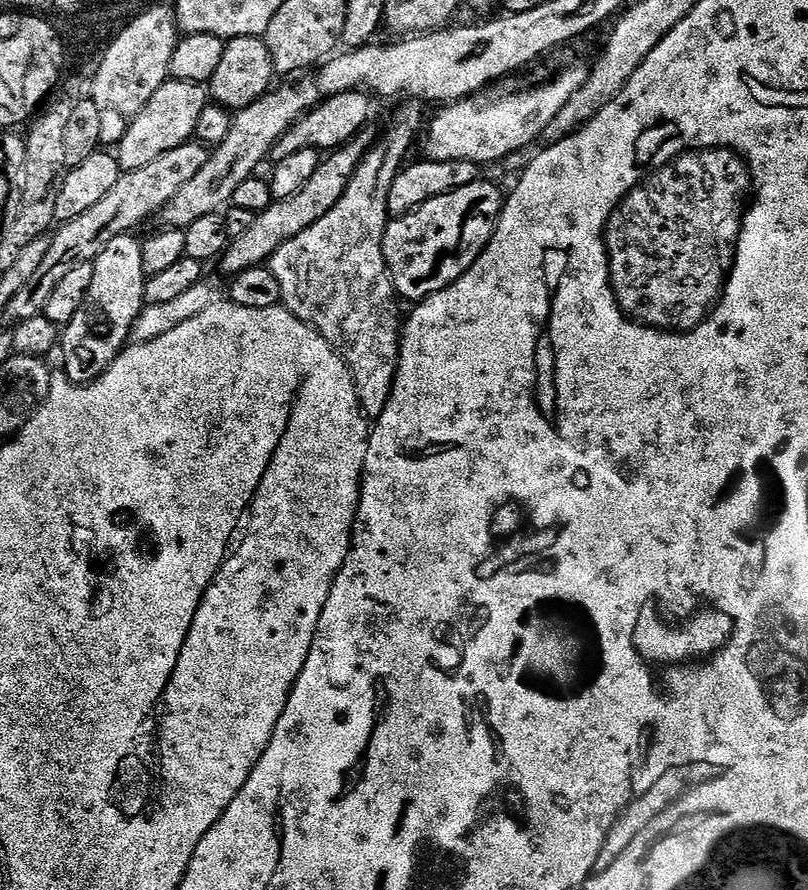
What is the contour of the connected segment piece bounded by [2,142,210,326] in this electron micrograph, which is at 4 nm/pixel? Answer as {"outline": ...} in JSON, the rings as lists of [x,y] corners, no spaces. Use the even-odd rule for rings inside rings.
{"outline":[[[189,142],[162,154],[157,160],[136,172],[124,172],[114,190],[110,190],[110,194],[106,194],[106,198],[102,198],[98,206],[90,206],[86,214],[73,220],[65,220],[59,225],[60,229],[55,229],[51,237],[52,245],[46,258],[42,258],[42,266],[36,275],[34,287],[27,293],[28,300],[24,300],[23,295],[13,298],[8,304],[8,309],[2,314],[3,319],[8,319],[12,326],[16,326],[23,320],[43,316],[46,302],[50,302],[50,294],[56,289],[58,282],[62,282],[62,278],[70,274],[70,270],[74,270],[80,264],[95,261],[96,256],[102,254],[102,250],[111,239],[136,230],[132,228],[138,227],[140,220],[146,219],[151,212],[156,212],[159,208],[160,211],[167,209],[172,199],[204,171],[209,155],[209,149],[203,144]]]}

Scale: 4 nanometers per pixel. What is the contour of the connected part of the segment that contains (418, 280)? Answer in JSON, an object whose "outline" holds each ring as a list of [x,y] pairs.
{"outline":[[[477,178],[473,184],[427,200],[407,216],[389,219],[388,229],[384,231],[384,264],[388,268],[388,277],[396,288],[397,297],[405,301],[423,302],[435,292],[445,292],[450,285],[457,284],[476,265],[477,258],[483,254],[496,232],[496,222],[506,199],[505,193],[500,193],[498,185],[484,179]]]}

